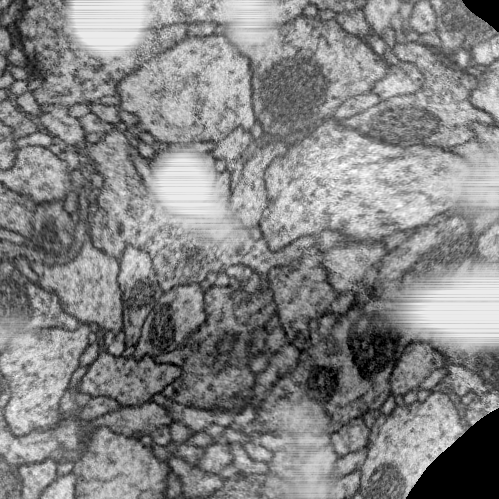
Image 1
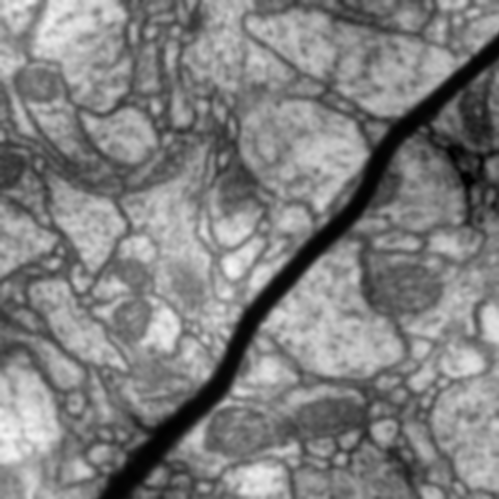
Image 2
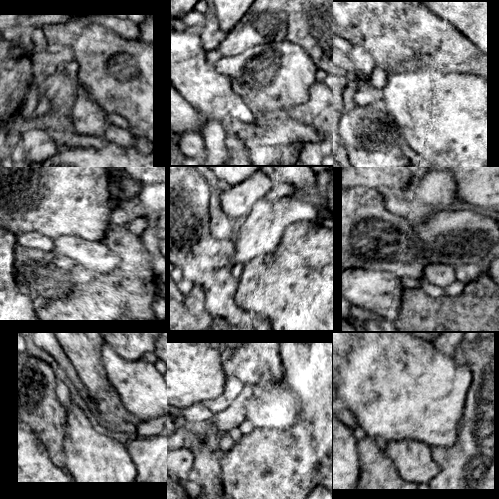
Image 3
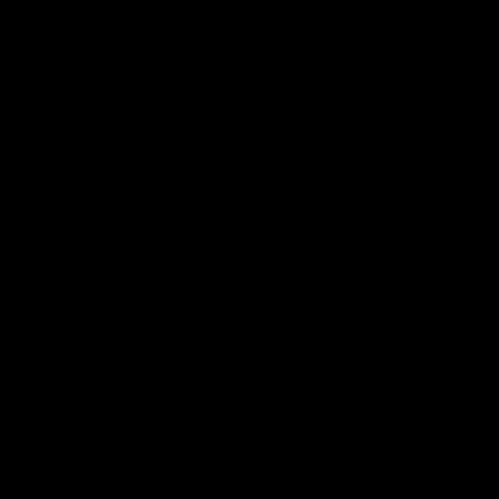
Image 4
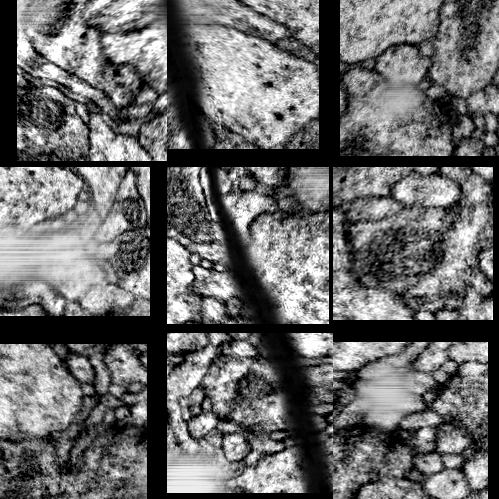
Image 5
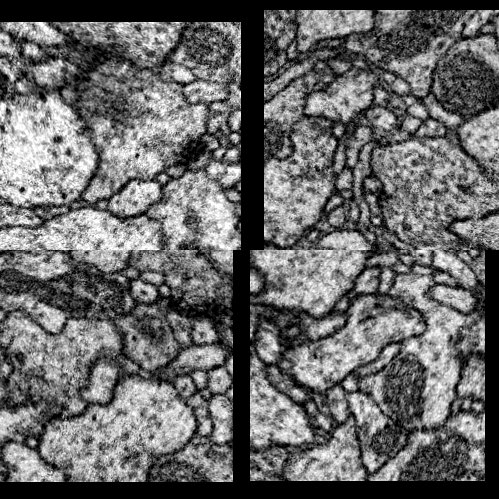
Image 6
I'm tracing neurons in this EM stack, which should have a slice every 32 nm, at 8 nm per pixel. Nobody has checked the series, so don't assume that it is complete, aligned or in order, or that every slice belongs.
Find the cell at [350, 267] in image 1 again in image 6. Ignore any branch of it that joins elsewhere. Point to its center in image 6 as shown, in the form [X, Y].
[100, 385]

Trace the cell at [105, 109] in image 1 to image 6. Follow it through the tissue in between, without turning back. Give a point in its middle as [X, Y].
[430, 127]

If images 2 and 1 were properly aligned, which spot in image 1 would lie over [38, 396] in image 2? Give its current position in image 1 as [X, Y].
[132, 452]

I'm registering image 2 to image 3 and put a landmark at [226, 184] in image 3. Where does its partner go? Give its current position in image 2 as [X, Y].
[226, 250]

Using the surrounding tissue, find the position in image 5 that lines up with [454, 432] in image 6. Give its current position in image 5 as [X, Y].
[198, 246]

